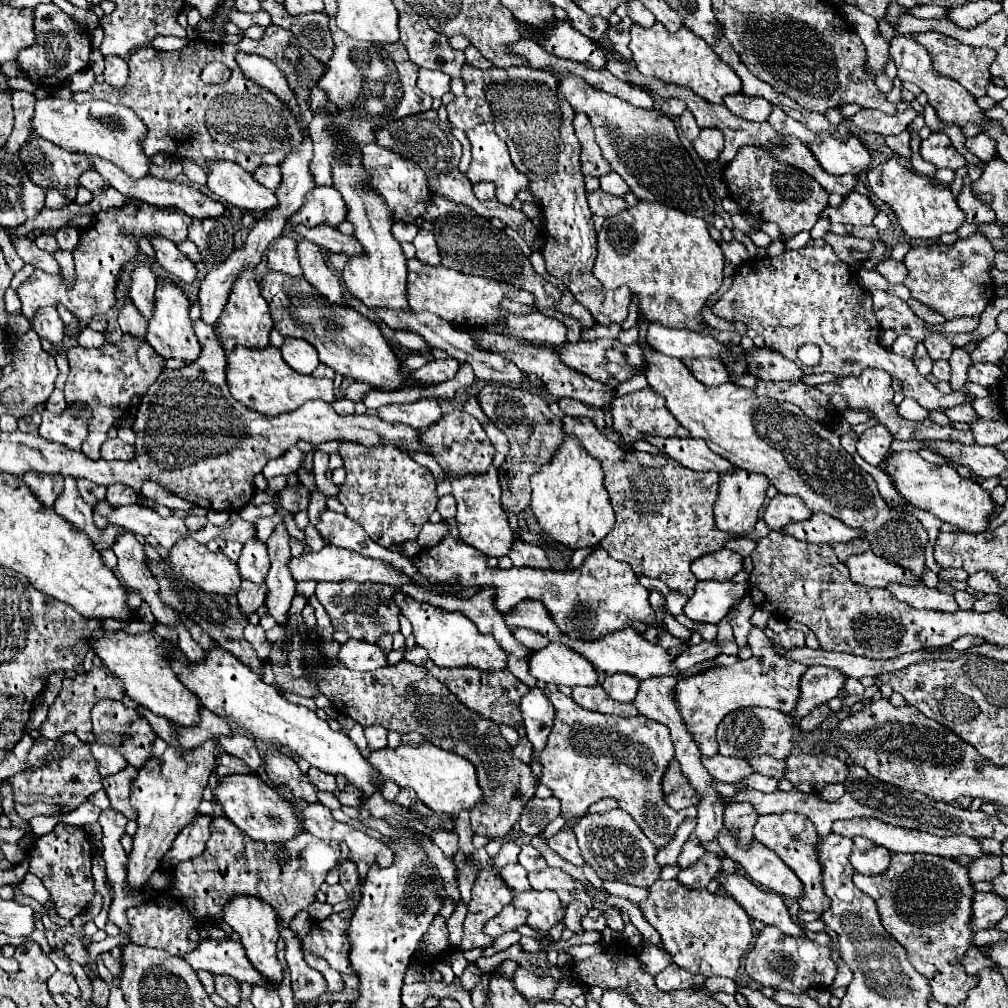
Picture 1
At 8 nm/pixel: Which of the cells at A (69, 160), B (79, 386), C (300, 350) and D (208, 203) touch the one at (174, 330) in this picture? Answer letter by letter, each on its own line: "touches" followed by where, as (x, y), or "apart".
A: apart
B: touches (154, 350)
C: apart
D: apart

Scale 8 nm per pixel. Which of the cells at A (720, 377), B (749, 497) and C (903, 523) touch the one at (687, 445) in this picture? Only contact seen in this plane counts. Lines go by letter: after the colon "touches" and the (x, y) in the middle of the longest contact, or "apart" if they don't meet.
A: apart
B: touches (727, 472)
C: touches (714, 451)

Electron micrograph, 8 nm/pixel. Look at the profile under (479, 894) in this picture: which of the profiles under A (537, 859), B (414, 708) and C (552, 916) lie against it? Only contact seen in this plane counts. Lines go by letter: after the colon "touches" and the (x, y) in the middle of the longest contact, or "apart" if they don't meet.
A: apart
B: apart
C: touches (513, 895)

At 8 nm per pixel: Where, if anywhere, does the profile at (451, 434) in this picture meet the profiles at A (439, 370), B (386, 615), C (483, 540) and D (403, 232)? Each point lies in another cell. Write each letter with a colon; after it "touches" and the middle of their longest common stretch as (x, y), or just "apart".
A: apart
B: apart
C: touches (470, 474)
D: apart

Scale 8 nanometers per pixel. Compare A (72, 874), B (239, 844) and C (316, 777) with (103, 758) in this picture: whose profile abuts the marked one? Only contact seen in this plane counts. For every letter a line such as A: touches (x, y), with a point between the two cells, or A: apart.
A: apart
B: apart
C: apart

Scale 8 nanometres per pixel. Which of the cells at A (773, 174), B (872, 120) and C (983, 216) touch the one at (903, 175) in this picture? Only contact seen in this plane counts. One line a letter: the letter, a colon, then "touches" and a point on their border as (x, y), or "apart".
A: apart
B: apart
C: touches (961, 209)

